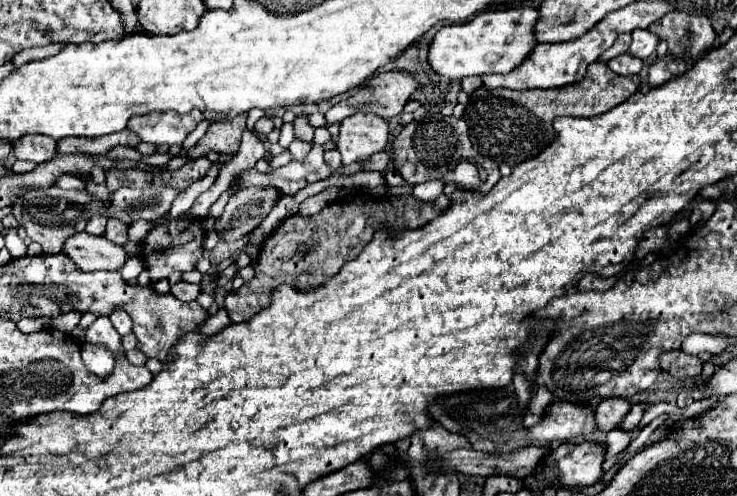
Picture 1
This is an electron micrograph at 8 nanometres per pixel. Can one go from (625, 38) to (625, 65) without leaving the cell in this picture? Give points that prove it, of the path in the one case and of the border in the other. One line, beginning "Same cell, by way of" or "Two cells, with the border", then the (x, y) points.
Two cells, with the border (607, 64), (611, 59), (614, 59), (619, 55), (629, 52)

